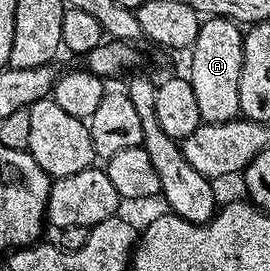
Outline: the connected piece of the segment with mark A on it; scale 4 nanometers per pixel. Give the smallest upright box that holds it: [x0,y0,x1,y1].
[189,17,244,125]

